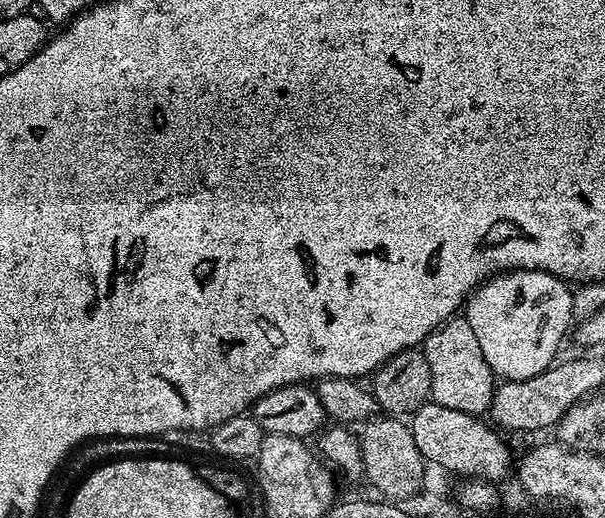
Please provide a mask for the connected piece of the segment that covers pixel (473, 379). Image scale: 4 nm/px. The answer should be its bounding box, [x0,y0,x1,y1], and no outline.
[423,317,495,416]

